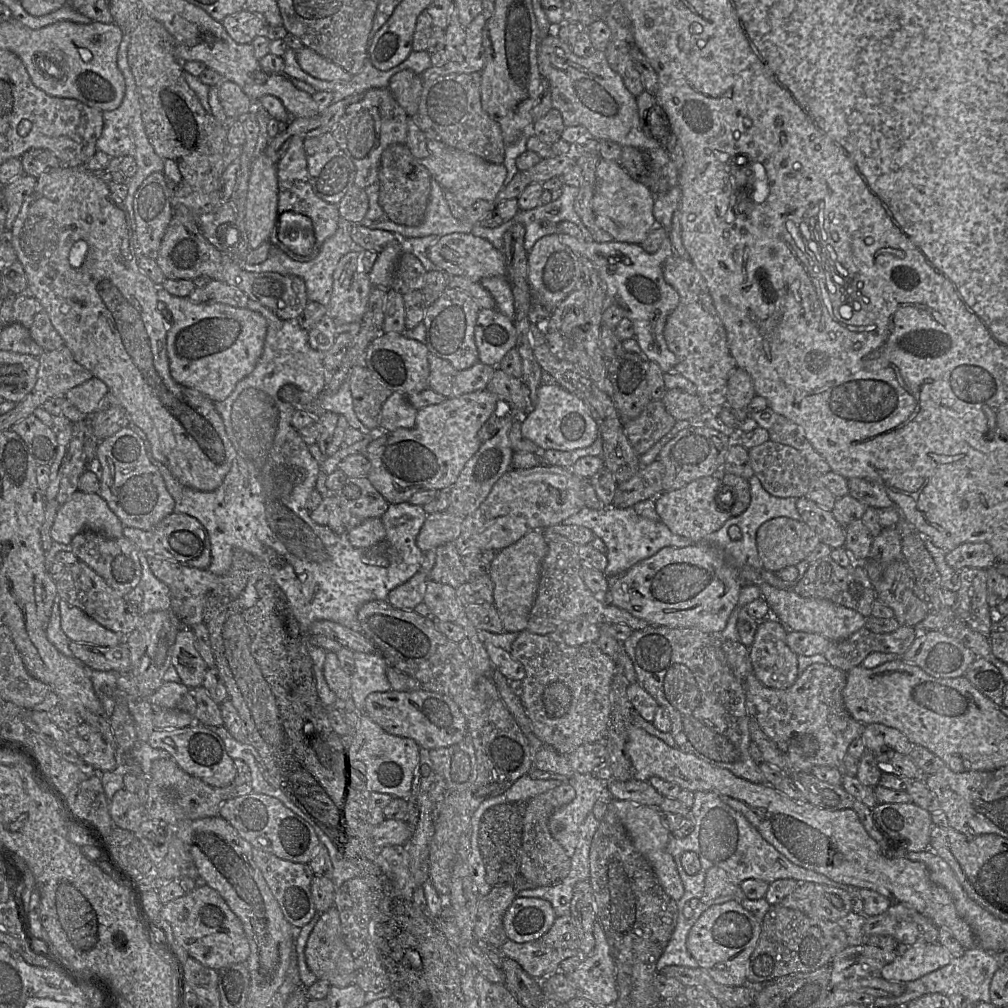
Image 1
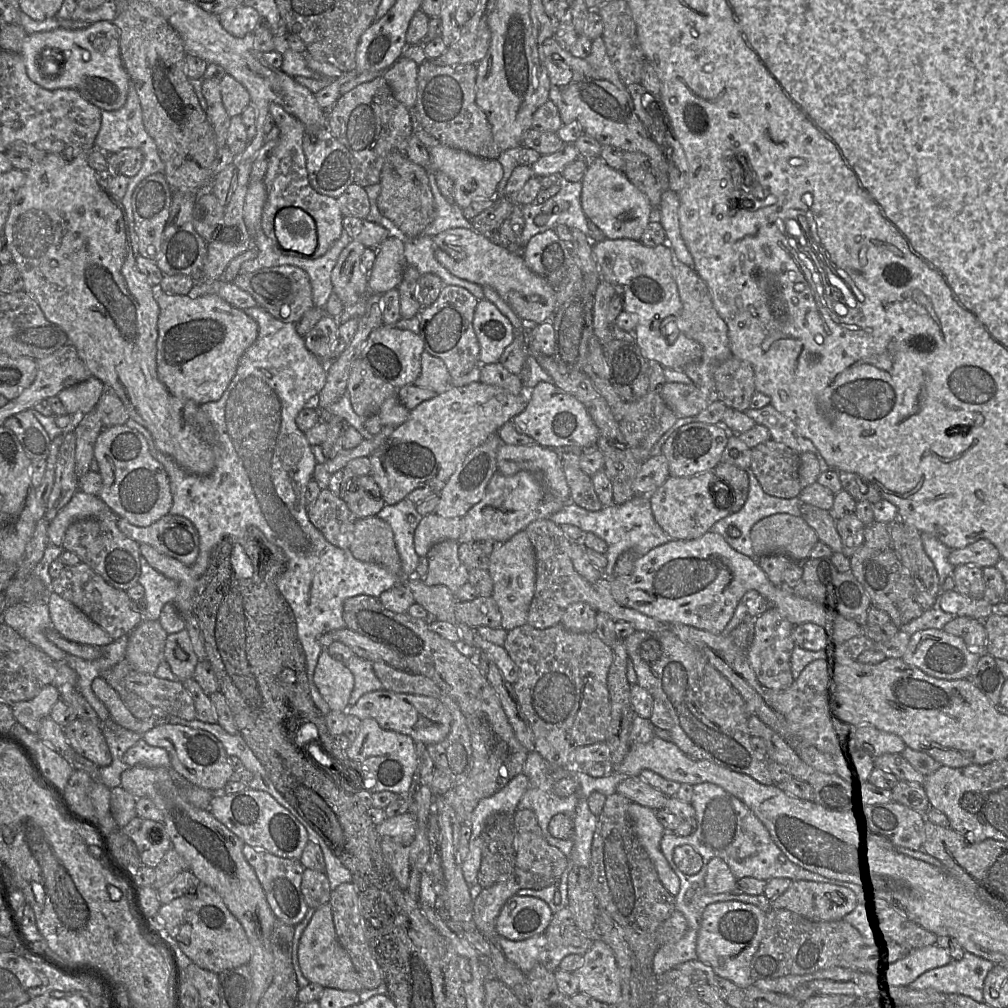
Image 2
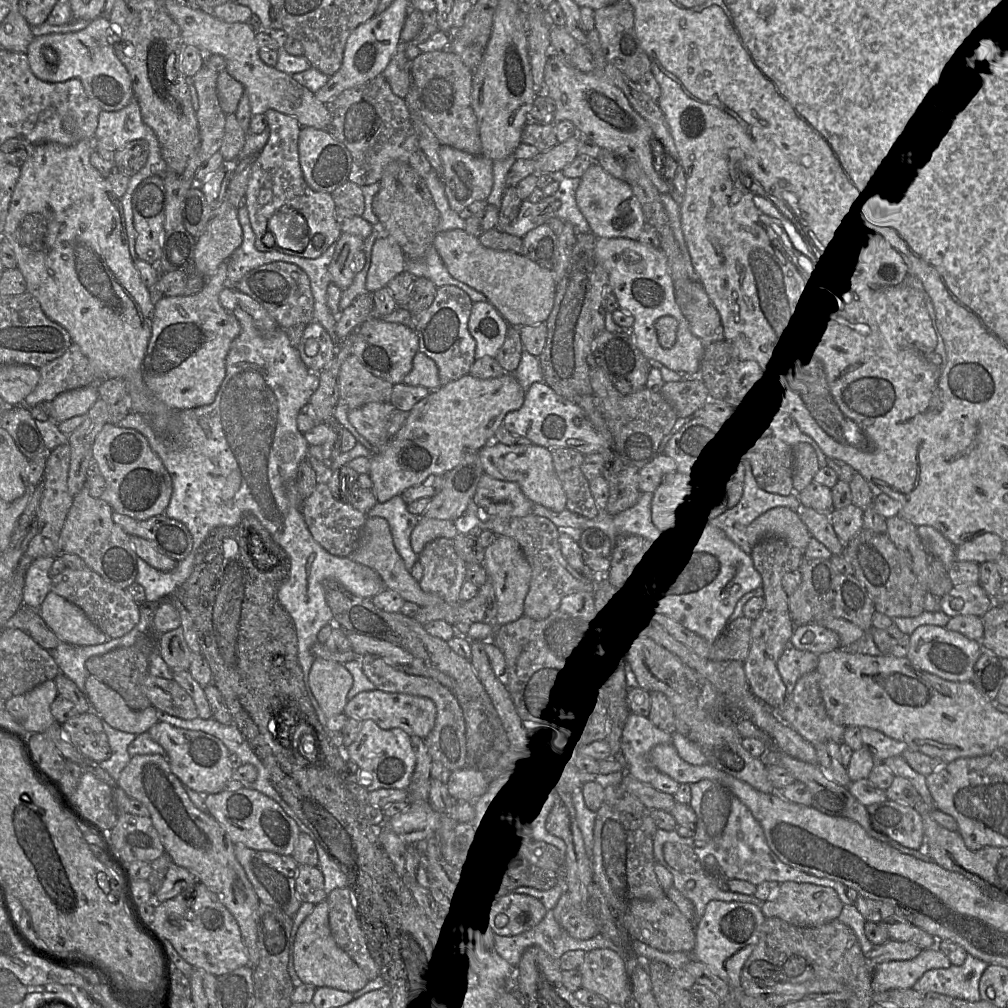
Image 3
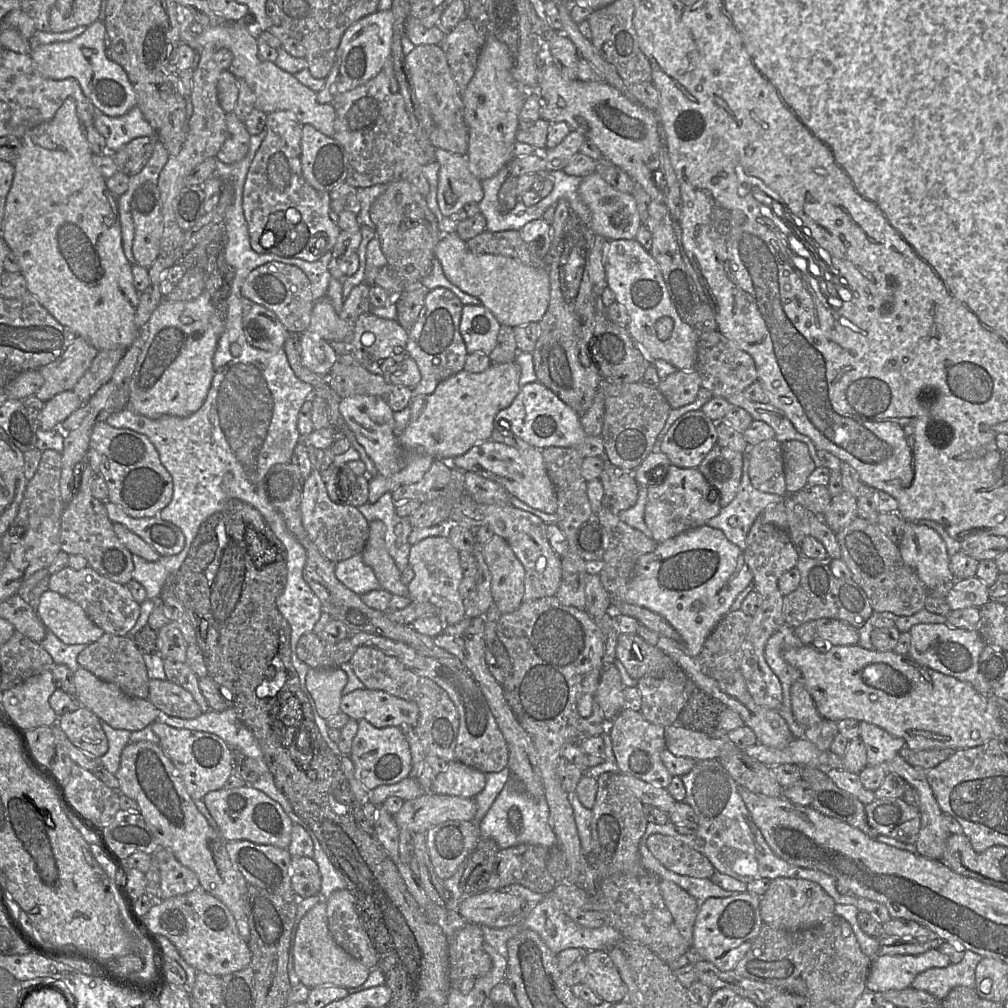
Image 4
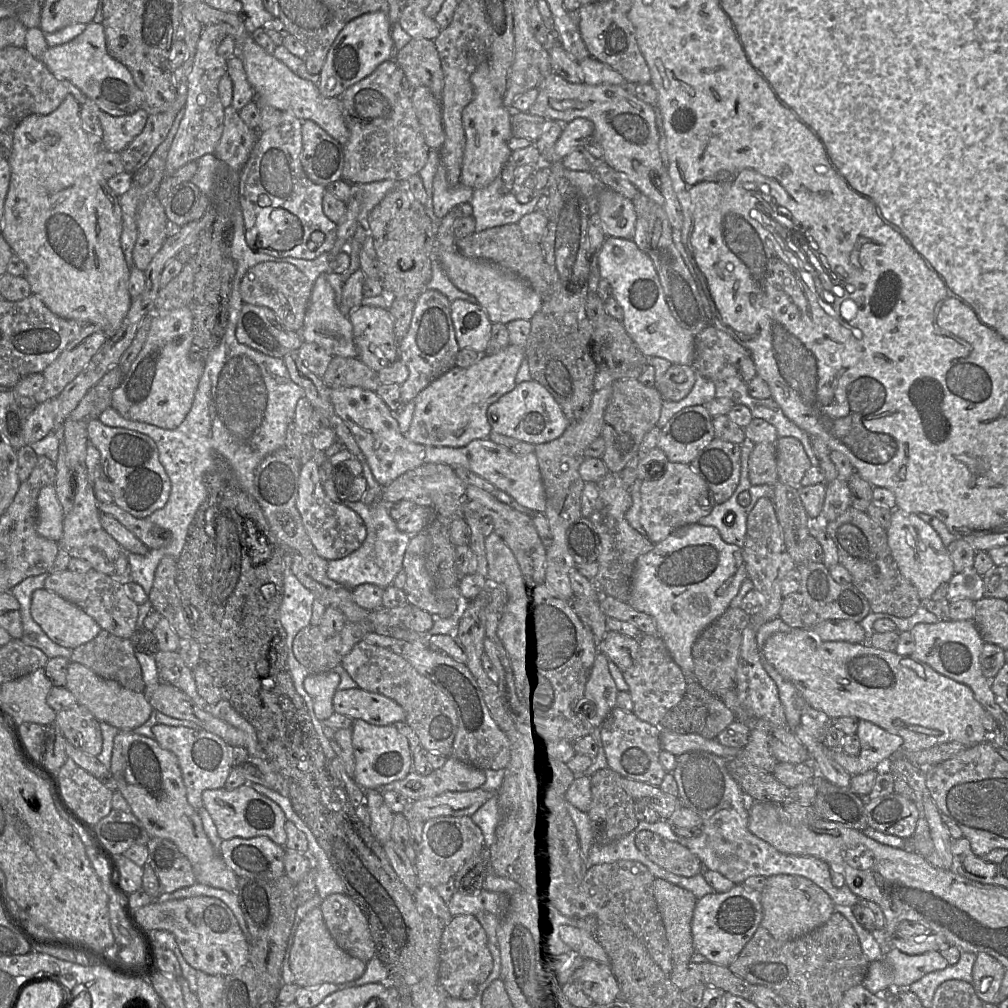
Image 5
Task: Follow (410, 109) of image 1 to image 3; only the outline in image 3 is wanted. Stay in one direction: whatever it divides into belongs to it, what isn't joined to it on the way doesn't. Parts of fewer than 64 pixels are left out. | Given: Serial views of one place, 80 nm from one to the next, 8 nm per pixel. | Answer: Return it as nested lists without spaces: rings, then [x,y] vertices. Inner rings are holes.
[[[399,42],[395,54],[382,74],[390,84],[393,93],[403,99],[408,95],[412,85],[411,60],[407,58],[406,45],[407,43]]]

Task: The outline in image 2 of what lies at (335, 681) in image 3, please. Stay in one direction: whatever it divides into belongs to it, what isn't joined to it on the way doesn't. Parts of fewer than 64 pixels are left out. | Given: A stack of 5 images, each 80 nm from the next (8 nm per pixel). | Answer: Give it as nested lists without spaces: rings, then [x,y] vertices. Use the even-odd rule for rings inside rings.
[[[324,649],[319,656],[313,680],[331,711],[346,712],[354,687],[354,676],[341,661]]]

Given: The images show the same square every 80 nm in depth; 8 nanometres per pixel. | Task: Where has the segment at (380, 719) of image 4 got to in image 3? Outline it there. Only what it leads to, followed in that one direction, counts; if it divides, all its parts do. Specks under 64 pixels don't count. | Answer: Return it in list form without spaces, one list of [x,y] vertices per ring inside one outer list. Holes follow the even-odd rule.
[[[381,690],[363,691],[348,700],[343,714],[348,718],[360,721],[372,720],[382,729],[399,728],[409,736],[418,736],[424,739],[433,729],[436,719],[436,707],[432,700],[408,695],[389,693]]]

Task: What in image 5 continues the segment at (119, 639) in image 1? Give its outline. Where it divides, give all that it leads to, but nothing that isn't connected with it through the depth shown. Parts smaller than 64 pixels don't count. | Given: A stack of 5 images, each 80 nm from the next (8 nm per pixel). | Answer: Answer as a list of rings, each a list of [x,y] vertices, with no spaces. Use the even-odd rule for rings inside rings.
[[[46,588],[33,593],[31,608],[33,618],[48,637],[64,647],[87,643],[102,630],[83,607]]]

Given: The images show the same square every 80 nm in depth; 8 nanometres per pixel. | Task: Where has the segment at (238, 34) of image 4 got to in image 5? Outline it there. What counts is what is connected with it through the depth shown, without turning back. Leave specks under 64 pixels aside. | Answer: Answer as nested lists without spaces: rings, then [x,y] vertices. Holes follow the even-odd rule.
[[[250,34],[238,45],[237,55],[242,60],[246,79],[252,87],[255,97],[282,112],[293,114],[300,120],[313,121],[341,145],[347,142],[349,131],[344,121],[339,97],[322,96],[317,85],[299,77],[274,55],[268,54],[256,44]]]

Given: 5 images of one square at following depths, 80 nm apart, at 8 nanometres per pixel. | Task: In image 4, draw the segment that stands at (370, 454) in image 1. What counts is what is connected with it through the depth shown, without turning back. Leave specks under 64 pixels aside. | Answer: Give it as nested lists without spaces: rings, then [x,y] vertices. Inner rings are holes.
[[[516,361],[492,363],[487,370],[480,373],[472,373],[464,369],[440,382],[433,393],[415,396],[410,403],[410,421],[398,437],[402,448],[402,468],[391,476],[377,473],[371,477],[367,503],[375,503],[383,494],[392,492],[401,485],[420,481],[435,460],[455,458],[466,453],[473,446],[488,441],[495,429],[494,420],[497,413],[509,407],[520,391],[520,375],[521,369]]]

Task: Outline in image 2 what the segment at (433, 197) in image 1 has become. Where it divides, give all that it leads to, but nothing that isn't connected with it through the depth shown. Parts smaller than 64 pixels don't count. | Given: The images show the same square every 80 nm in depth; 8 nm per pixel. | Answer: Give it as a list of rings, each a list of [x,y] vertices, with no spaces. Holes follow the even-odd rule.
[[[435,172],[429,173],[429,185],[434,197],[436,215],[420,236],[434,237],[448,229],[466,228],[473,230],[470,221],[463,216],[463,210],[455,203],[448,202],[436,183]]]

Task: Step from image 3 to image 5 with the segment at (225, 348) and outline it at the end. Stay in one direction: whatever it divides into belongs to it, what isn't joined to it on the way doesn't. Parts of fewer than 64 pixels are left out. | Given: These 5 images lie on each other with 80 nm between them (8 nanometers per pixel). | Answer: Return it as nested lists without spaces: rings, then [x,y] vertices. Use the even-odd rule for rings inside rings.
[[[184,306],[181,308],[167,311],[154,312],[145,343],[140,353],[133,362],[128,373],[123,376],[120,385],[113,391],[111,407],[114,408],[121,416],[123,416],[126,419],[145,422],[164,429],[175,429],[176,427],[178,427],[191,409],[200,378],[204,372],[205,361],[207,359],[207,354],[197,352],[198,350],[193,345],[192,328],[193,328],[193,314],[190,306]]]

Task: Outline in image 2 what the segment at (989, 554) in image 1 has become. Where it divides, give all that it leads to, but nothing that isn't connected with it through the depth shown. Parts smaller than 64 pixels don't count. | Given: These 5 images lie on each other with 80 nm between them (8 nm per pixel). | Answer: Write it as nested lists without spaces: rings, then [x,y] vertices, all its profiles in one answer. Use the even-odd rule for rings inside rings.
[[[980,539],[963,548],[951,550],[949,562],[954,566],[971,565],[985,568],[996,565],[1000,559],[996,546],[987,539]]]

